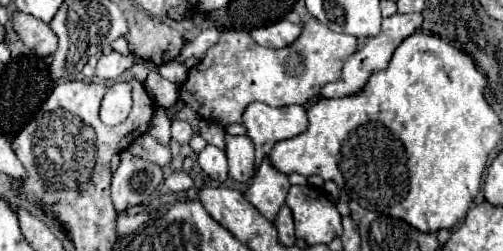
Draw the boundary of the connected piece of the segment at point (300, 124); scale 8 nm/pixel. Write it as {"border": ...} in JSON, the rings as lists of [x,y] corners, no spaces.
{"border":[[[254,102],[246,108],[242,124],[246,126],[248,136],[256,146],[256,170],[258,170],[262,158],[270,154],[276,142],[294,138],[300,132],[304,132],[304,128],[308,128],[308,116],[306,108],[298,104],[272,108],[268,104]]]}

